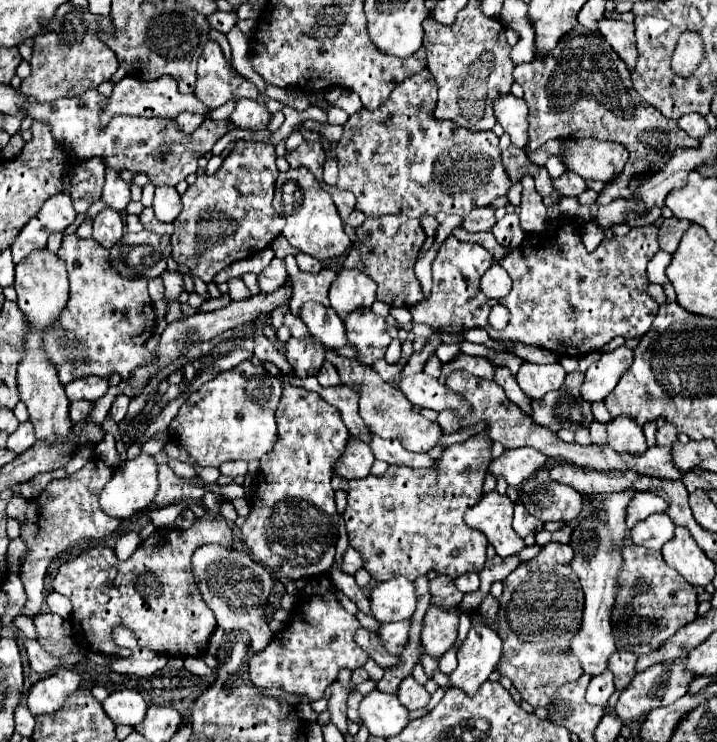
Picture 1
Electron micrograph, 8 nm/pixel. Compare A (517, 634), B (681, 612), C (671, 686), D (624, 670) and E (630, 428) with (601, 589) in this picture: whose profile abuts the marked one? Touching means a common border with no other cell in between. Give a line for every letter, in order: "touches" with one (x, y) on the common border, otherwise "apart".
A: touches (582, 608)
B: touches (616, 596)
C: apart
D: touches (608, 658)
E: apart

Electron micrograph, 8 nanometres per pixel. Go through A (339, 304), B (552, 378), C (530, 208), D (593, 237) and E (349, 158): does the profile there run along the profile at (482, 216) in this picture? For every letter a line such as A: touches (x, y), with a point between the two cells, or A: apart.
A: apart
B: apart
C: apart
D: apart
E: touches (474, 208)

